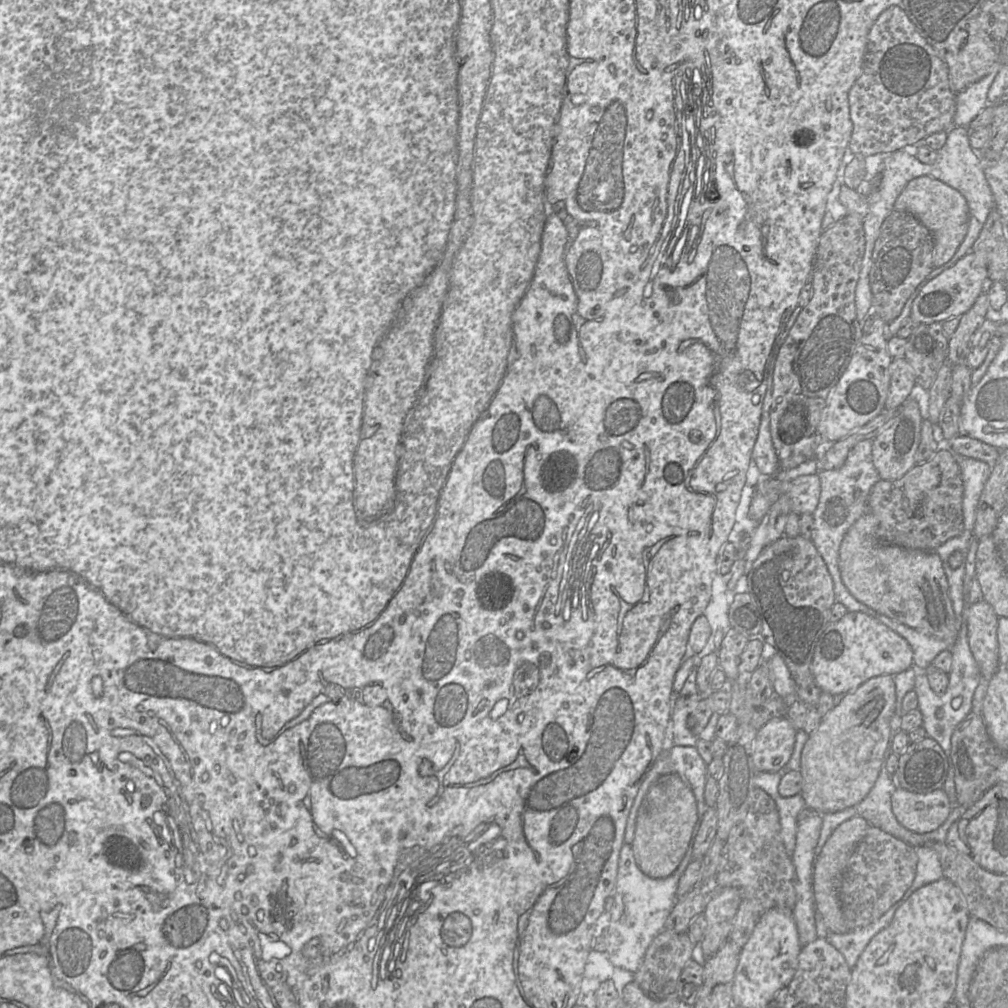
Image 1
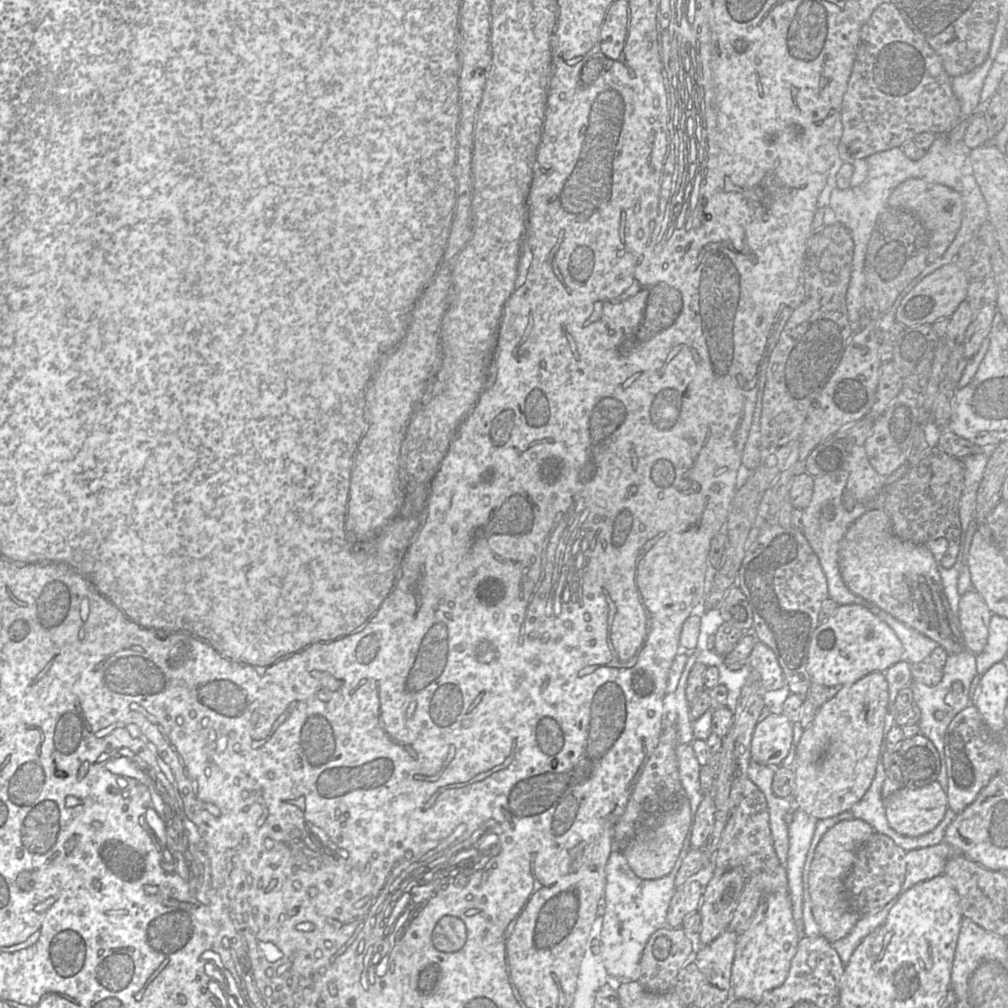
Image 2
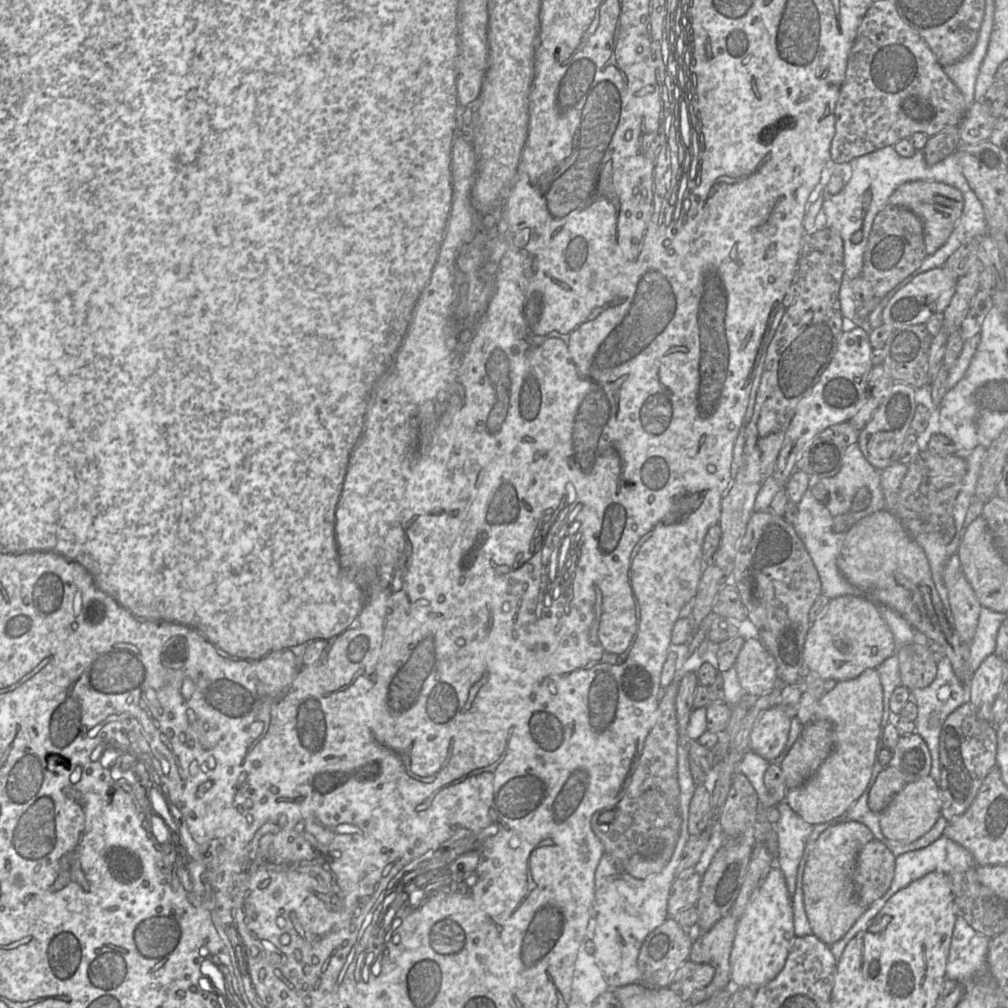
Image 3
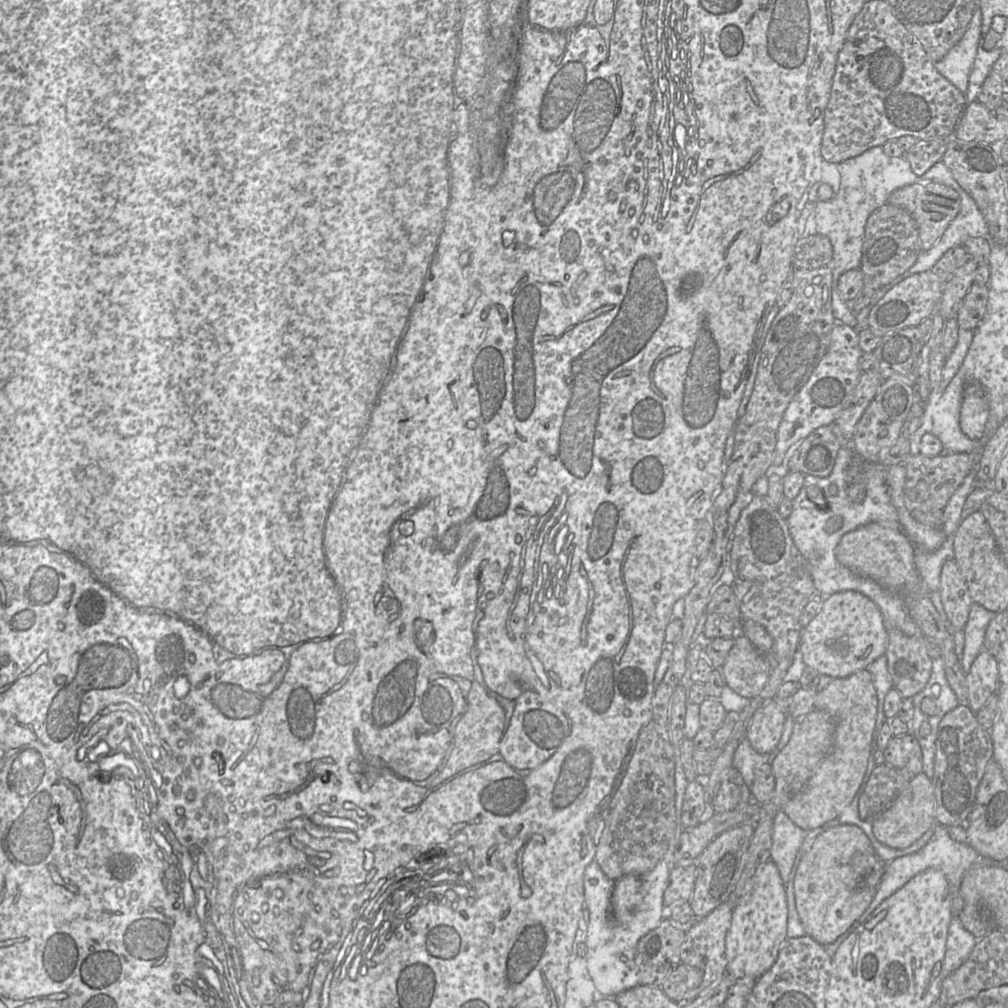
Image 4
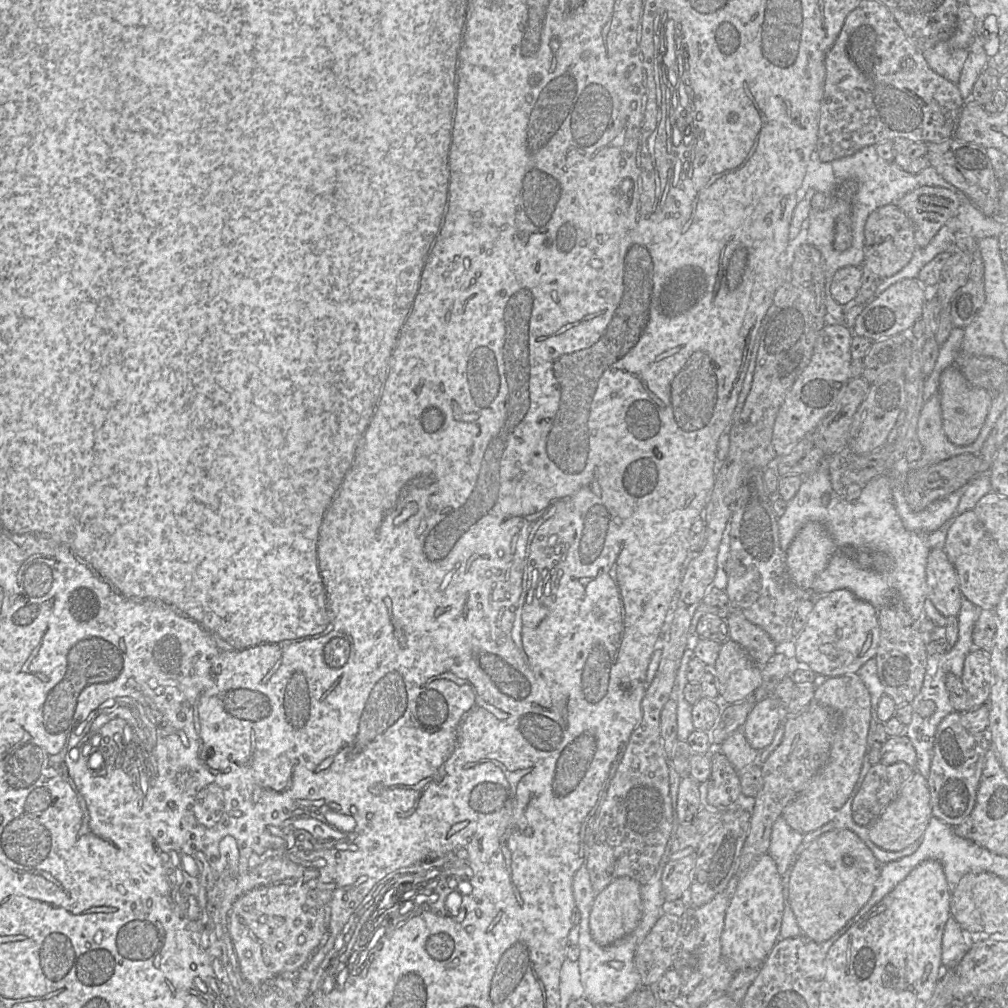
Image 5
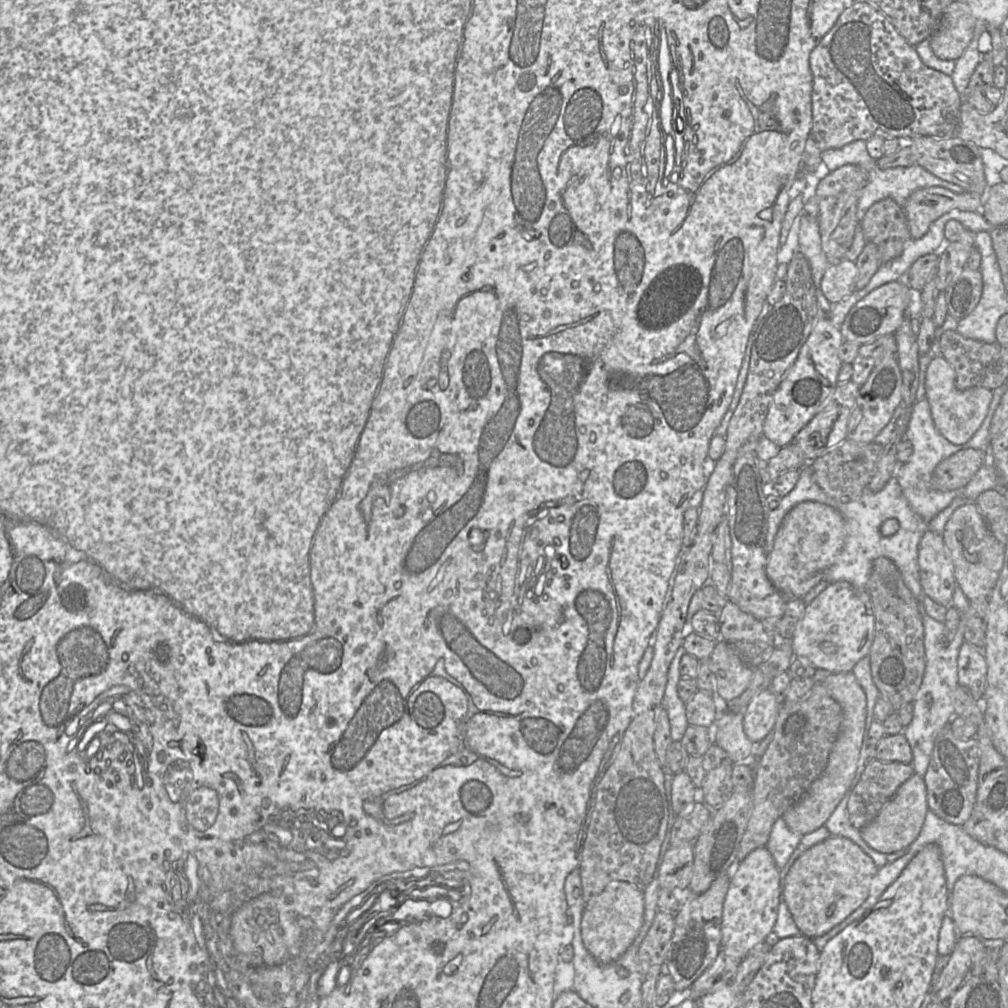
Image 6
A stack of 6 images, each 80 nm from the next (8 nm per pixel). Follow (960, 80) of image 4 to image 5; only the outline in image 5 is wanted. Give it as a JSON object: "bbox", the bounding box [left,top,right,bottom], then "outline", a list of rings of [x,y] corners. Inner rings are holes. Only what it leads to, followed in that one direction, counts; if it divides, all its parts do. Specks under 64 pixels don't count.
{"bbox":[921,41,968,85],"outline":[[[942,41],[921,53],[934,72],[955,85],[958,84],[963,65],[968,57],[968,49],[951,50],[948,43]]]}

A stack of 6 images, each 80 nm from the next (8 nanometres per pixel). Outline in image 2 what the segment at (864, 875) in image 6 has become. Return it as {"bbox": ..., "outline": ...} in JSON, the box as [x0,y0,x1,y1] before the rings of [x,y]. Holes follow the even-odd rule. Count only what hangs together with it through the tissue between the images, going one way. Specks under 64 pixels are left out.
{"bbox":[809,819,873,943],"outline":[[[861,819],[842,820],[822,836],[815,849],[809,873],[812,914],[820,935],[830,943],[845,937],[860,918],[847,900],[845,880],[854,864],[857,849],[873,832],[872,826]]]}

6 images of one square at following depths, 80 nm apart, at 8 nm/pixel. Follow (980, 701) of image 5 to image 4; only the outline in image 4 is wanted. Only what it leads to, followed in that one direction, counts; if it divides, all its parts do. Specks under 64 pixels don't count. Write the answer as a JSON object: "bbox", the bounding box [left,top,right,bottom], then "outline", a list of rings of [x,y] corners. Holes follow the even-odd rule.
{"bbox":[966,650,999,712],"outline":[[[982,650],[966,673],[966,704],[972,712],[978,712],[990,696],[996,693],[998,675],[999,670],[995,656]]]}

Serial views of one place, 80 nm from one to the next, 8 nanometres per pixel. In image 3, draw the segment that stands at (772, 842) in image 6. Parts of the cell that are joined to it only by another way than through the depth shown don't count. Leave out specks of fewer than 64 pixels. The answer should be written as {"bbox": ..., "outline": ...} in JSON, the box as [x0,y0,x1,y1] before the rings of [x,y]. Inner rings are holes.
{"bbox":[775,802,813,897],"outline":[[[786,802],[779,803],[777,810],[779,812],[779,819],[776,822],[778,854],[775,864],[783,873],[792,897],[796,892],[799,863],[813,825],[803,820]]]}

